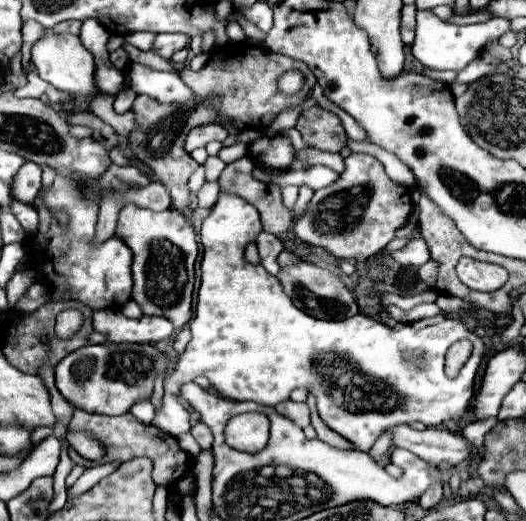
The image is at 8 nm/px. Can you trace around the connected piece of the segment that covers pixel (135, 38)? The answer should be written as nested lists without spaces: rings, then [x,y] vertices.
[[[128,33],[124,39],[128,43],[132,43],[134,47],[138,47],[140,51],[150,51],[152,43],[154,43],[154,33]]]

